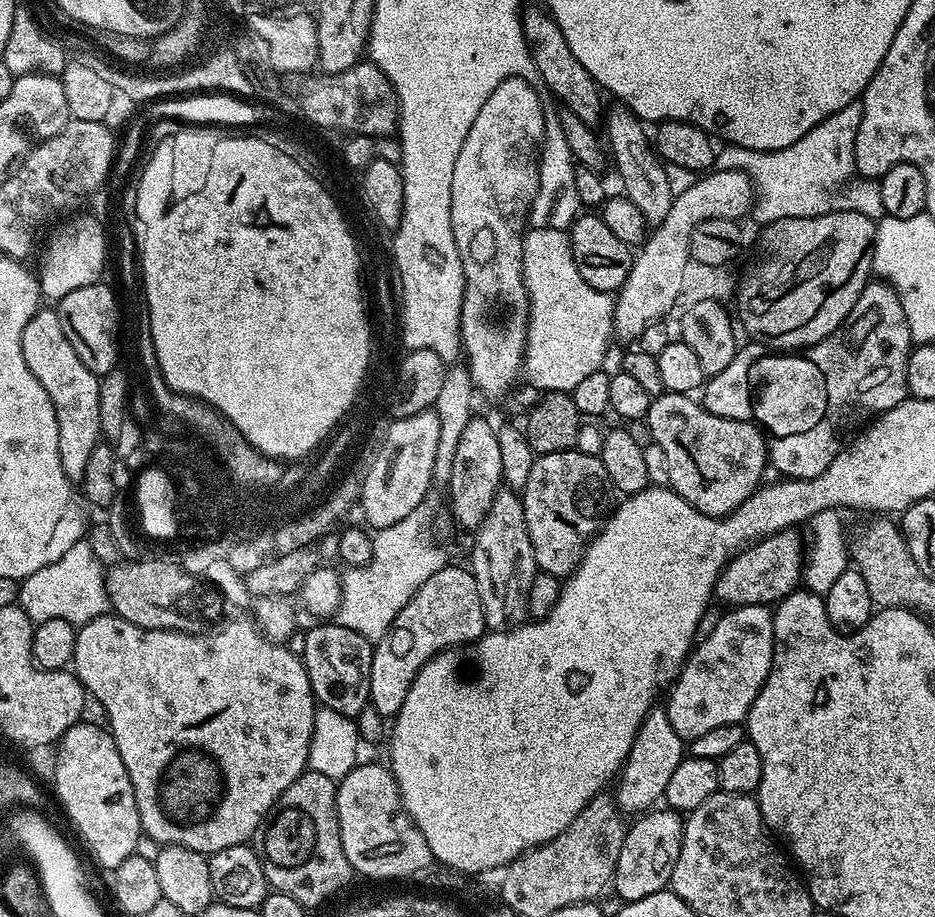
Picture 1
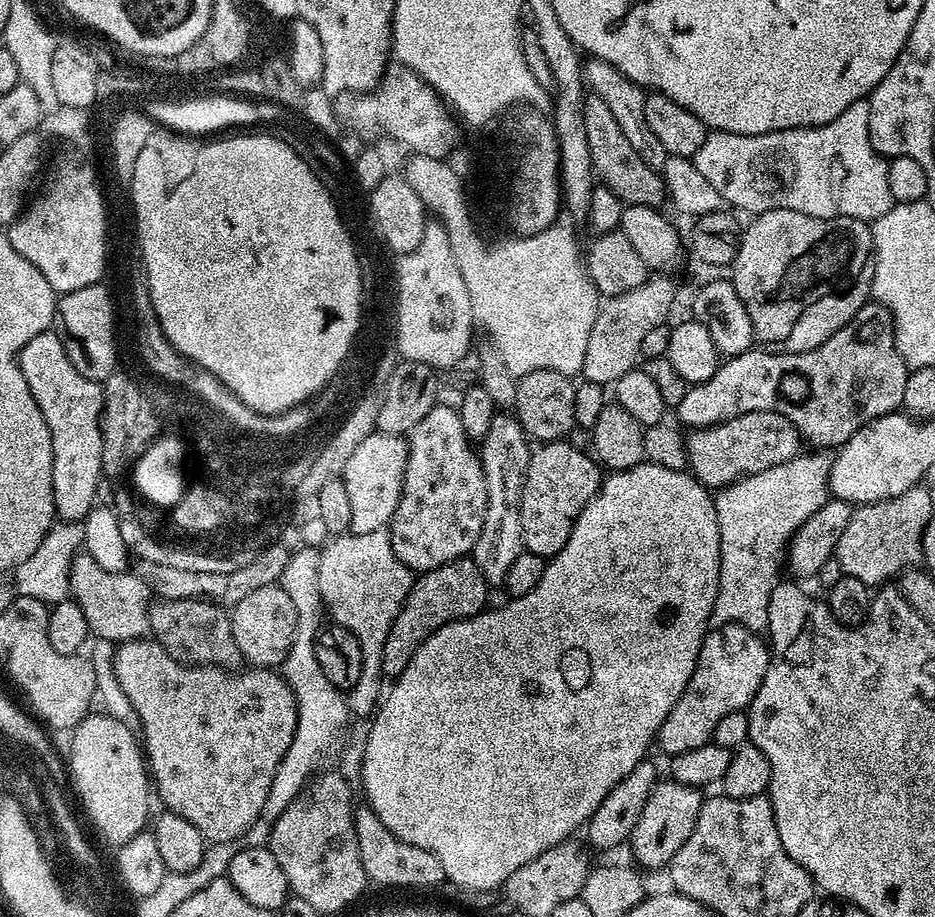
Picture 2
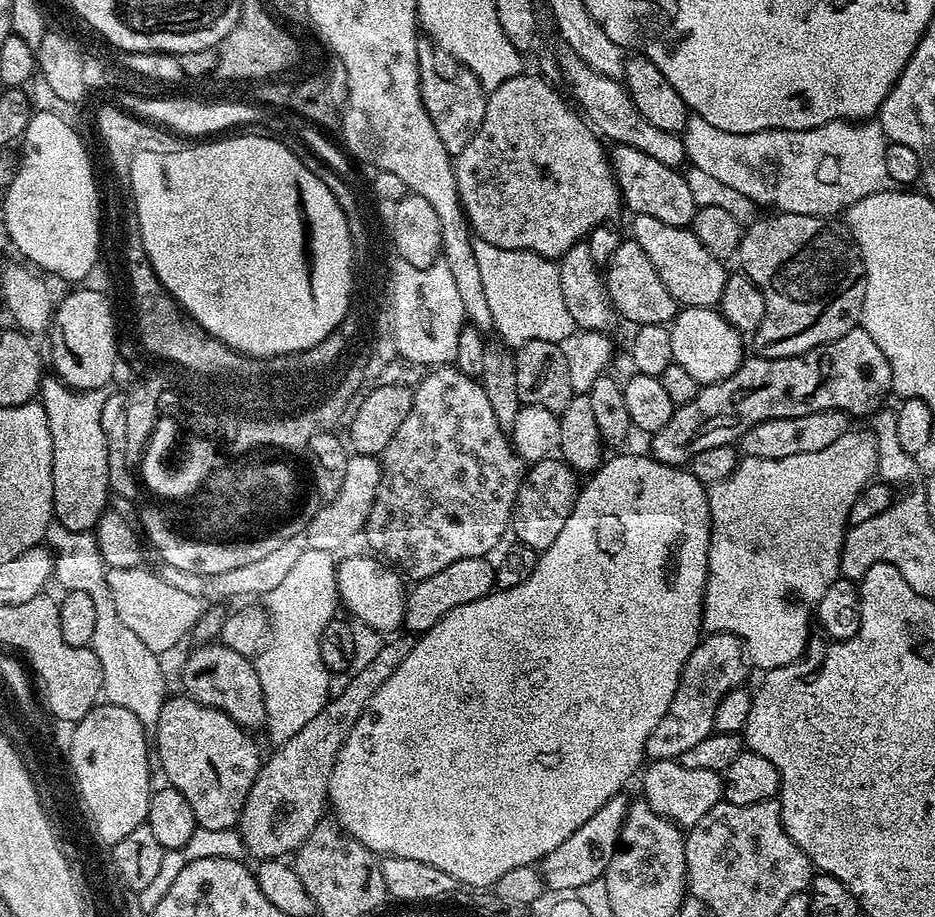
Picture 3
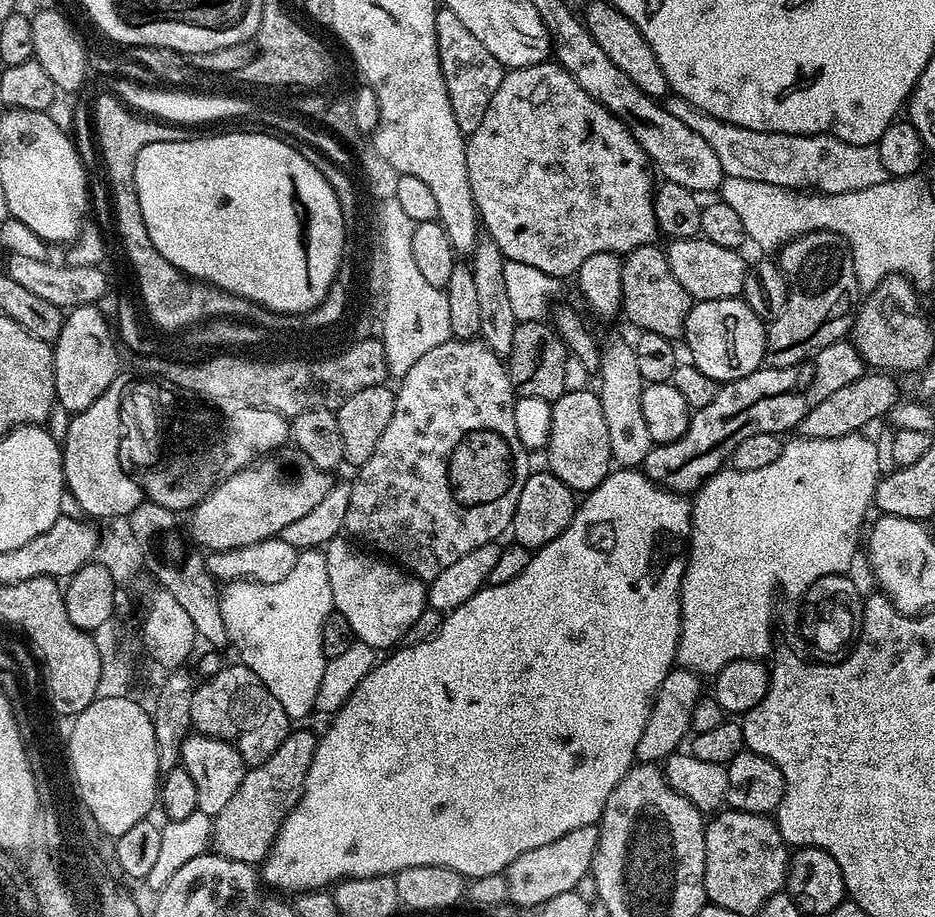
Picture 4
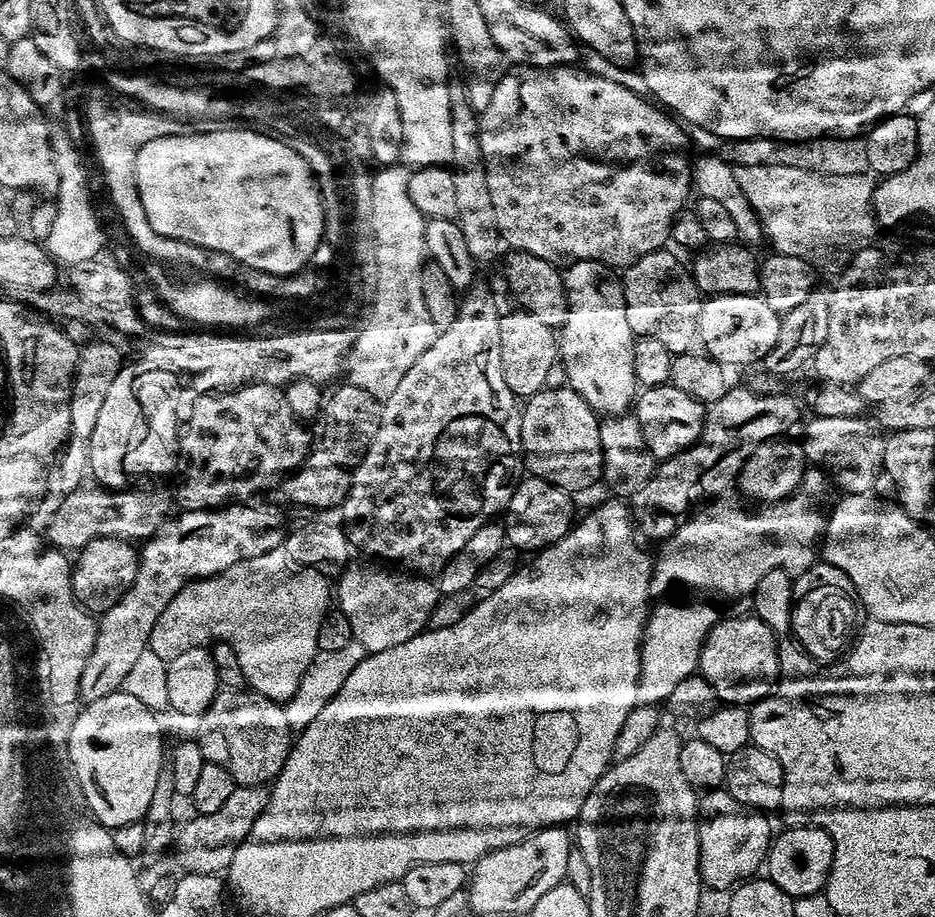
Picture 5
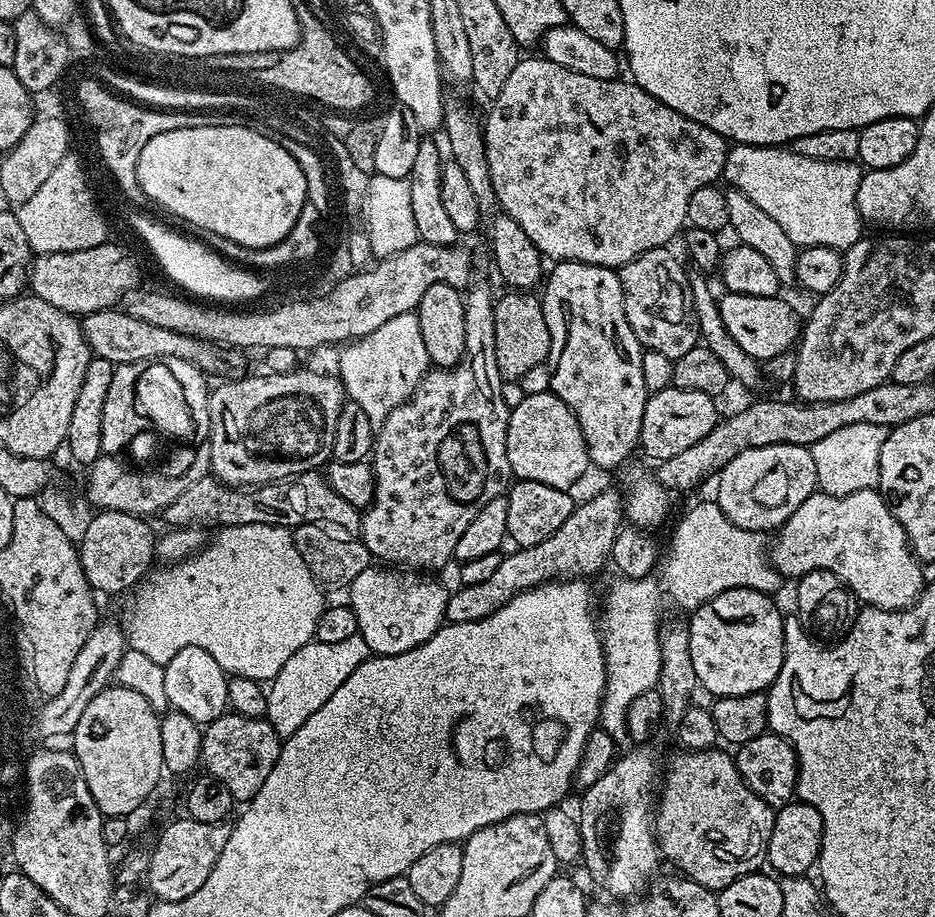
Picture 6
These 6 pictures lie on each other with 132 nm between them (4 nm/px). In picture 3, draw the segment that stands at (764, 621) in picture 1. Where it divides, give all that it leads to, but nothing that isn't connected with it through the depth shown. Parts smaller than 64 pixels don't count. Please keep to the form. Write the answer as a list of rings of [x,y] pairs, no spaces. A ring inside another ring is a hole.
[[[725,632],[705,635],[694,654],[686,658],[678,690],[674,690],[674,699],[666,714],[662,714],[658,726],[654,726],[654,730],[650,730],[650,738],[646,738],[645,757],[648,760],[679,760],[682,754],[686,754],[686,750],[702,742],[702,738],[714,730],[714,710],[718,710],[718,702],[726,698],[730,689],[739,688],[745,683],[748,668],[750,669],[750,661],[743,640]]]

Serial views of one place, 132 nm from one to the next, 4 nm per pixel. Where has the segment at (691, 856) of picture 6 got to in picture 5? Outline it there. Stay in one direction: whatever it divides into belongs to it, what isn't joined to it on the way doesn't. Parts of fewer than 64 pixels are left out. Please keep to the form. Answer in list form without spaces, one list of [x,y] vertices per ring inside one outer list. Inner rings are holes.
[[[723,787],[705,791],[698,800],[696,829],[700,840],[700,878],[712,888],[731,889],[757,875],[768,855],[774,827],[765,813],[738,802]]]

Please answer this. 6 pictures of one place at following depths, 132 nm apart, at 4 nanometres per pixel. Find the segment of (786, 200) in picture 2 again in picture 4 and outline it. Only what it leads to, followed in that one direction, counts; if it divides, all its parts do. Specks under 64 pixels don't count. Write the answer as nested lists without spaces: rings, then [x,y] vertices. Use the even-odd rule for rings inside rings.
[[[675,94],[669,95],[663,101],[663,106],[666,110],[670,110],[670,114],[674,114],[674,118],[686,122],[686,126],[690,126],[690,130],[694,130],[694,134],[702,134],[702,138],[706,138],[706,142],[710,142],[710,150],[714,150],[714,154],[718,154],[718,162],[722,162],[722,170],[725,176],[750,178],[750,182],[770,182],[770,186],[823,192],[826,196],[846,194],[850,190],[866,190],[866,186],[874,186],[889,179],[888,171],[882,166],[882,158],[878,154],[876,144],[851,144],[827,134],[822,136],[795,136],[781,132],[746,130],[742,126],[727,124],[702,110],[698,110],[690,102],[686,102]]]

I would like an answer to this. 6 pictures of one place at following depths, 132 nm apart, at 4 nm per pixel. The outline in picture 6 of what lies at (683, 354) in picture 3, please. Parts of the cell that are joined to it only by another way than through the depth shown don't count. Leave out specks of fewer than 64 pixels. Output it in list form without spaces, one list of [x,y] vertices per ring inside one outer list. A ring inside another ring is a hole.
[[[733,292],[719,297],[722,322],[725,323],[730,337],[734,338],[746,354],[759,362],[789,351],[801,335],[802,324],[801,321],[796,321],[795,310],[786,301],[780,299],[779,295],[758,298],[750,294]]]

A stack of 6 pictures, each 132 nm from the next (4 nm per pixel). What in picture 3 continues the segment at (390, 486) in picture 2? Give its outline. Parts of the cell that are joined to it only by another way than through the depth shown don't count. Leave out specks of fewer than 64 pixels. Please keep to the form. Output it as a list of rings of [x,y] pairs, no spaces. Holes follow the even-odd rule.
[[[349,455],[342,490],[338,490],[333,500],[321,503],[310,518],[306,529],[307,547],[336,554],[339,553],[339,548],[346,547],[355,536],[357,539],[363,533],[364,523],[370,514],[370,506],[374,506],[379,481],[380,462],[377,457]]]

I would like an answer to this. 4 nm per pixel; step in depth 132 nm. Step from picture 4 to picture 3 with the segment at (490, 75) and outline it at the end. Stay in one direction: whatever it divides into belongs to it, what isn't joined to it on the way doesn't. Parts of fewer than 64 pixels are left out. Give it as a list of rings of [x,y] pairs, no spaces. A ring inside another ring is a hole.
[[[421,39],[416,49],[420,63],[420,97],[434,130],[438,130],[438,138],[442,138],[442,146],[446,146],[448,155],[454,158],[466,150],[474,134],[478,134],[478,126],[482,126],[488,101],[486,90],[469,68],[441,52],[431,40]]]

